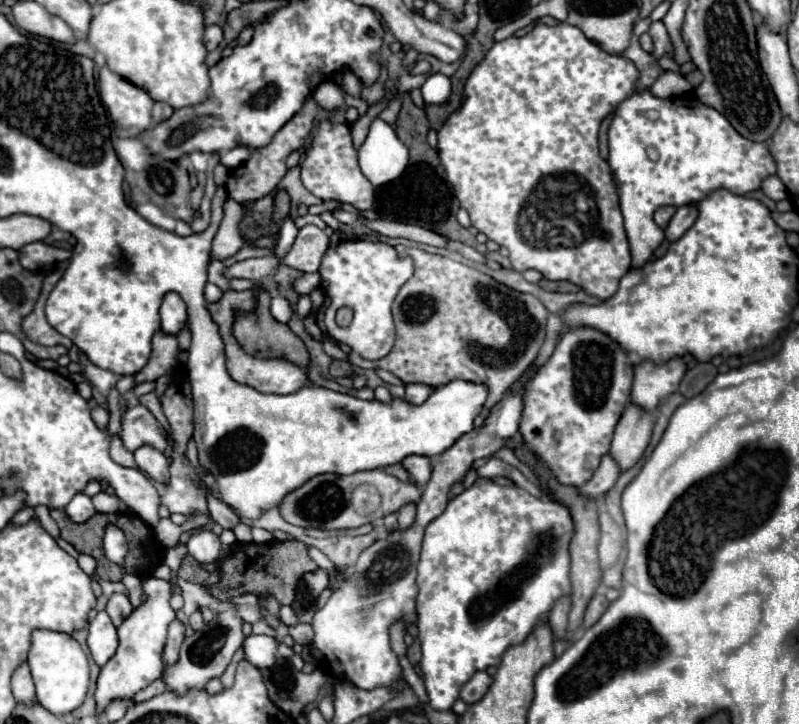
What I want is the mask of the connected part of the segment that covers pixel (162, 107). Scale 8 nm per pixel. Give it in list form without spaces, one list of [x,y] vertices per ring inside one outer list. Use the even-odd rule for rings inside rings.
[[[154,103],[152,117],[154,117],[154,121],[156,121],[156,123],[170,119],[170,115],[172,115],[172,113],[174,113],[174,109],[172,109],[168,103]]]

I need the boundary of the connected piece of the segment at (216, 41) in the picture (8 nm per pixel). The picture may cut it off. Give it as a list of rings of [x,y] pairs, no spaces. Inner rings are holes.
[[[208,25],[204,31],[204,47],[208,51],[214,51],[222,43],[222,27],[220,25]]]

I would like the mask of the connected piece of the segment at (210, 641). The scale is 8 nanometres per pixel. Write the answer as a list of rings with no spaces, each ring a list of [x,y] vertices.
[[[220,613],[216,615],[204,629],[196,631],[194,635],[186,637],[182,647],[180,647],[180,657],[176,663],[166,665],[162,681],[170,687],[174,695],[184,695],[190,689],[206,689],[206,683],[212,677],[220,677],[228,665],[232,663],[232,657],[236,649],[242,645],[244,635],[242,635],[242,621],[234,613]]]

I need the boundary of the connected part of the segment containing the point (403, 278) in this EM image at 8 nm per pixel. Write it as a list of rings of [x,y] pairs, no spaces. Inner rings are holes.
[[[346,239],[338,245],[328,245],[320,269],[324,295],[330,297],[328,307],[324,307],[324,329],[338,343],[348,345],[352,351],[364,359],[386,357],[396,341],[396,331],[392,323],[392,301],[400,287],[412,277],[414,261],[412,257],[398,257],[398,251],[382,241],[364,241],[364,239]],[[340,307],[350,307],[354,311],[352,323],[342,329],[336,325],[334,317]]]

